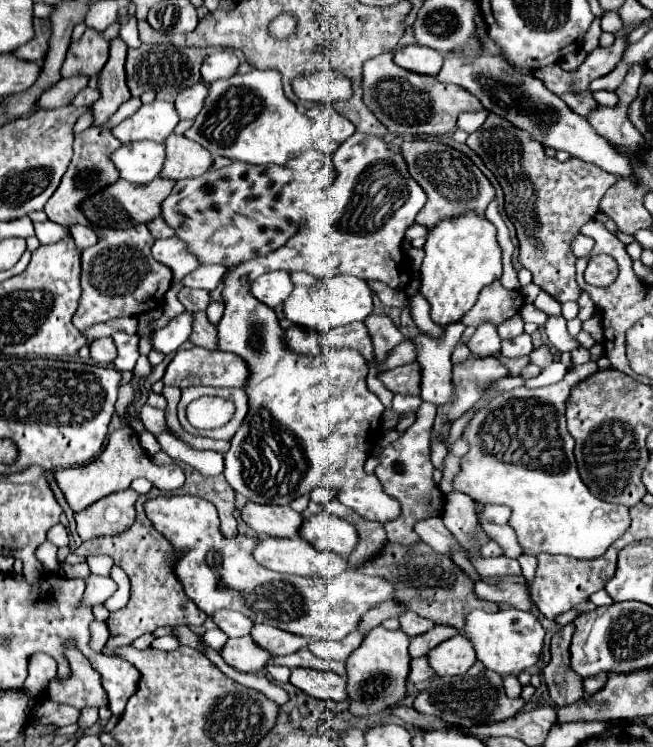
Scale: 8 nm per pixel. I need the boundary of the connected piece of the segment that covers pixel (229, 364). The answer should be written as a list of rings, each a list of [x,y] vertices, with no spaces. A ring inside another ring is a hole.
[[[193,347],[189,351],[177,351],[173,361],[169,363],[165,371],[165,385],[175,387],[191,387],[191,385],[211,385],[211,387],[245,387],[251,371],[245,359],[241,359],[235,353],[223,353],[223,351],[209,351],[203,347]]]

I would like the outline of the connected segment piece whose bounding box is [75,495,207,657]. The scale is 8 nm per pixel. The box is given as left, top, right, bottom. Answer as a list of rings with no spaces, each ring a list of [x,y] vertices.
[[[139,495],[135,507],[137,507],[137,519],[135,523],[125,529],[119,535],[113,537],[97,537],[95,541],[83,543],[75,553],[77,555],[109,555],[117,567],[121,567],[129,581],[131,581],[131,599],[129,603],[111,613],[107,623],[109,629],[109,641],[103,649],[105,655],[115,657],[117,649],[131,645],[139,635],[151,633],[157,627],[177,627],[177,625],[203,625],[207,615],[185,595],[181,581],[175,575],[175,561],[181,557],[179,549],[173,547],[169,539],[165,539],[145,517],[143,503],[147,501],[147,495]]]

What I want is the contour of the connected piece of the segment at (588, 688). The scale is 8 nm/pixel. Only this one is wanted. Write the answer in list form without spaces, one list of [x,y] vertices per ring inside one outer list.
[[[595,675],[595,677],[585,677],[583,679],[583,691],[585,691],[585,697],[591,697],[595,695],[597,691],[601,691],[601,685],[605,685],[605,679],[607,675]]]

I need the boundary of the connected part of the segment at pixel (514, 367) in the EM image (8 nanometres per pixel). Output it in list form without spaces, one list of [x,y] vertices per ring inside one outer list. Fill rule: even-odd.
[[[497,355],[497,359],[503,359],[503,363],[507,365],[507,369],[509,369],[509,375],[517,375],[523,367],[527,367],[527,363],[531,361],[529,357],[519,357],[519,359],[507,359],[507,357],[501,357],[501,355]]]

